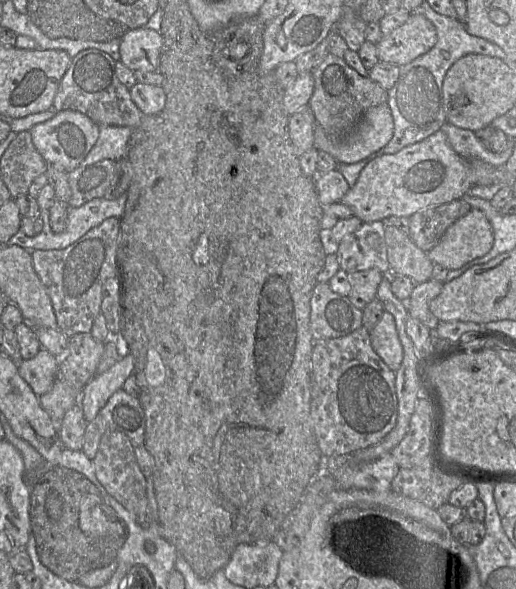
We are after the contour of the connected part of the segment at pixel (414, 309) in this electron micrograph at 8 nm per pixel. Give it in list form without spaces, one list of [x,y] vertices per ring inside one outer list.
[[[433,279],[419,283],[405,302],[409,316],[418,320],[430,330],[435,329],[440,321],[430,312],[429,304],[440,294],[443,284],[444,282]]]

